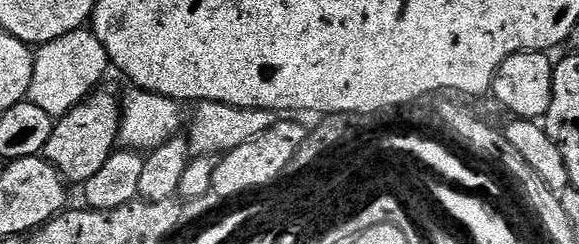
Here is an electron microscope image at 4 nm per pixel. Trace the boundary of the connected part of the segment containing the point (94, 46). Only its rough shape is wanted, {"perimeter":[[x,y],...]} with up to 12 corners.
{"perimeter":[[88,27],[35,50],[27,100],[65,117],[103,82]]}

